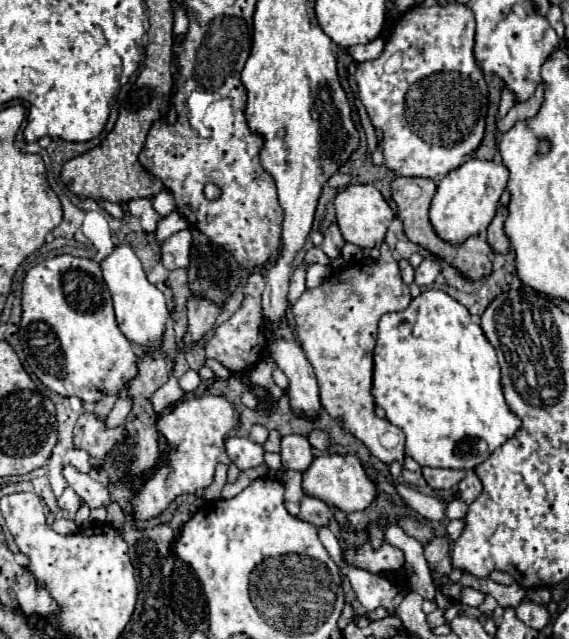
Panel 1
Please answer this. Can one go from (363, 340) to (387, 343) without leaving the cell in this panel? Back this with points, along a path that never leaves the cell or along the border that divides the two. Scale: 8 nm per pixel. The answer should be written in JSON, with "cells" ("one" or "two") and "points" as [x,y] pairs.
{"cells":"two","points":[[376,406],[372,388],[373,351],[378,339],[378,324],[383,315],[406,309],[412,299]]}

